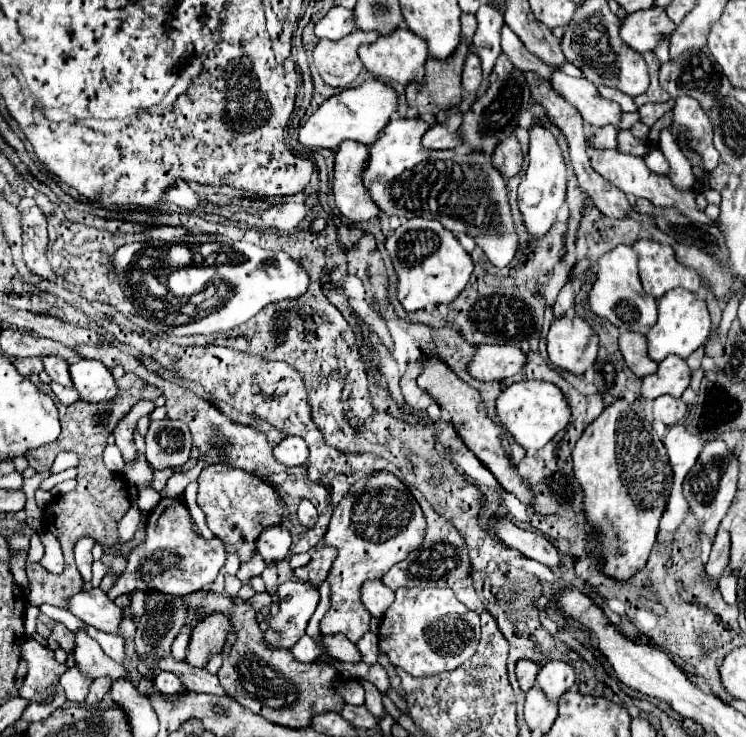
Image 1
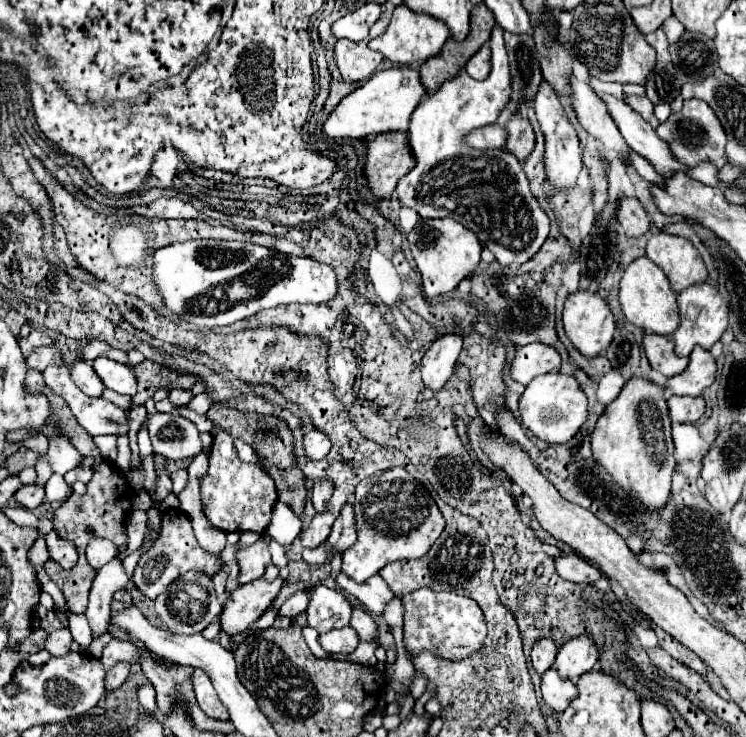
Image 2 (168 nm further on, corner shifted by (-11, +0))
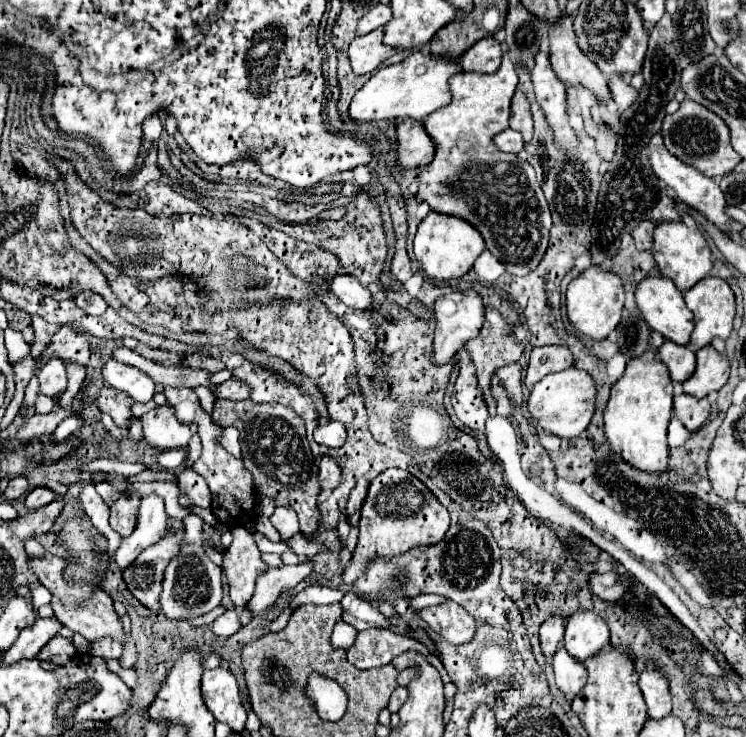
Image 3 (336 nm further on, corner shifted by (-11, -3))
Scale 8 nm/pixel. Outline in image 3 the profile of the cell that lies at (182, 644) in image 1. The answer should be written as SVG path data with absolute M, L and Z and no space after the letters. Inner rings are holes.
M227 610L223 616L219 616L219 618L211 624L211 632L213 632L215 636L231 636L231 634L235 634L239 628L241 628L239 618L237 618L235 612L231 612L231 610Z

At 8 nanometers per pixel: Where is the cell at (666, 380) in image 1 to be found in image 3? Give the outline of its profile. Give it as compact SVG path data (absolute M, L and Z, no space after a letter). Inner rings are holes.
M713 346L697 352L697 368L689 380L683 382L683 392L693 398L705 398L709 392L719 390L729 378L729 360Z

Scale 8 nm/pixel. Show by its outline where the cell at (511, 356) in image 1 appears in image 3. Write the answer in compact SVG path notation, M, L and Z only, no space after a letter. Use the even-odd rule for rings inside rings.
M539 346L533 348L533 354L529 358L525 386L531 390L535 382L539 382L543 376L561 372L573 364L573 356L565 346Z

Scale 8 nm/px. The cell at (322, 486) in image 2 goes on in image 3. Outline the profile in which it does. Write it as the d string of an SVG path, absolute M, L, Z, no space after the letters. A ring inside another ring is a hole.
M323 456L321 462L319 462L319 484L321 484L321 490L323 492L335 490L339 486L339 480L341 480L339 466L331 458Z

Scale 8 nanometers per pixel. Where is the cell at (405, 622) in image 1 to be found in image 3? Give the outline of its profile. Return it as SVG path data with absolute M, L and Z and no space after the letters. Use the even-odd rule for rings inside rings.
M445 600L443 604L427 606L417 614L429 624L433 632L437 632L445 642L453 646L467 644L475 636L475 618L471 618L471 614L467 614L467 610L463 610L463 606L457 602Z

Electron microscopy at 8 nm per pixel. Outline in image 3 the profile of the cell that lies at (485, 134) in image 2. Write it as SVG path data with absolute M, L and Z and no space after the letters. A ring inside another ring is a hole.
M511 128L499 132L499 134L493 138L493 142L495 142L495 146L497 146L501 152L513 152L513 154L517 154L517 152L523 148L523 138L521 138L521 134L515 132L515 130L511 130Z

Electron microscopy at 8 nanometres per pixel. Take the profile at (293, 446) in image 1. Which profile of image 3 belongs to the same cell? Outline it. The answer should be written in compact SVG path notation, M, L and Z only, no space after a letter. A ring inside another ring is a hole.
M327 422L327 424L321 424L315 428L313 438L321 446L341 448L345 438L347 438L347 432L345 432L345 426L341 422Z

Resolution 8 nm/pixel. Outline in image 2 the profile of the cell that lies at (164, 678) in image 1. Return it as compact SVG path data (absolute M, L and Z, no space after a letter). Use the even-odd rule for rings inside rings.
M195 669L193 673L193 691L197 697L197 705L201 707L201 711L213 719L229 719L229 713L225 709L225 705L219 701L217 691L209 679L209 675L201 669Z

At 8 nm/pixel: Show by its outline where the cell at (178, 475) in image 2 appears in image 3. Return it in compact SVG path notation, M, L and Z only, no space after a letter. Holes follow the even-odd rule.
M183 470L179 476L177 476L177 484L179 484L179 490L199 508L209 508L211 504L211 496L209 496L209 486L207 482L199 476L199 474L189 474L187 476L187 470Z

